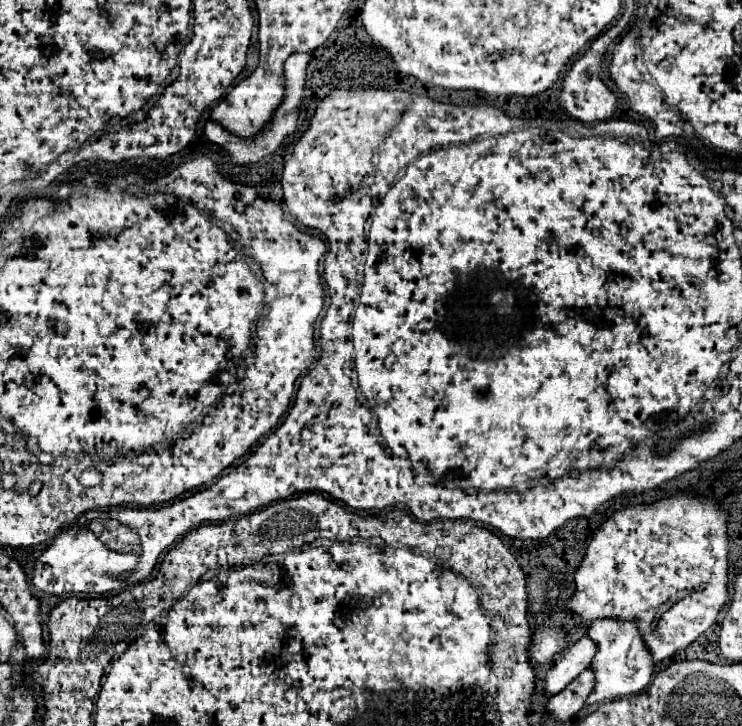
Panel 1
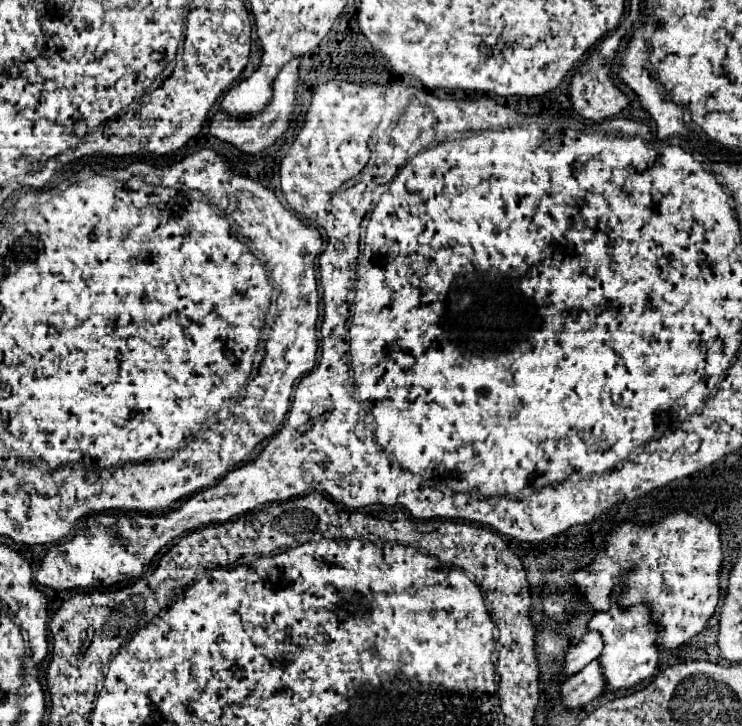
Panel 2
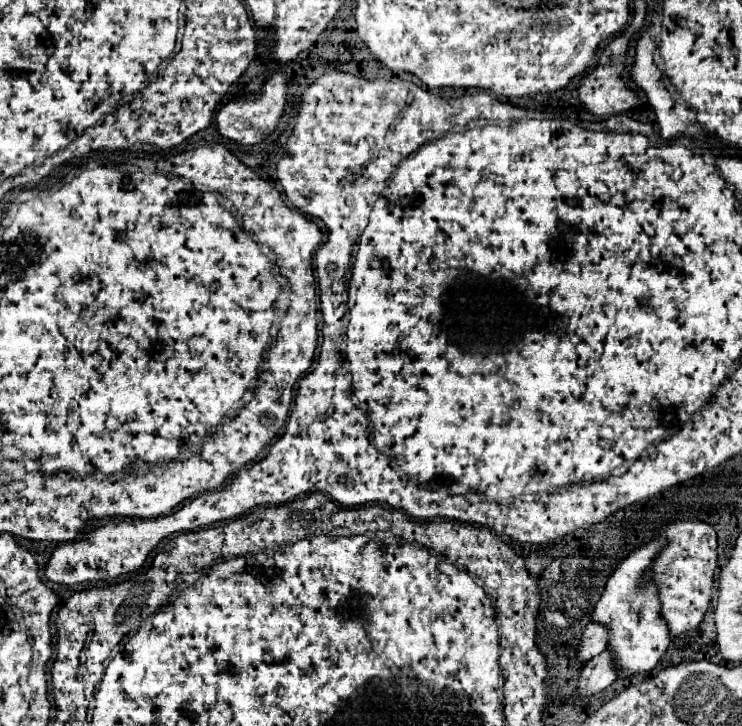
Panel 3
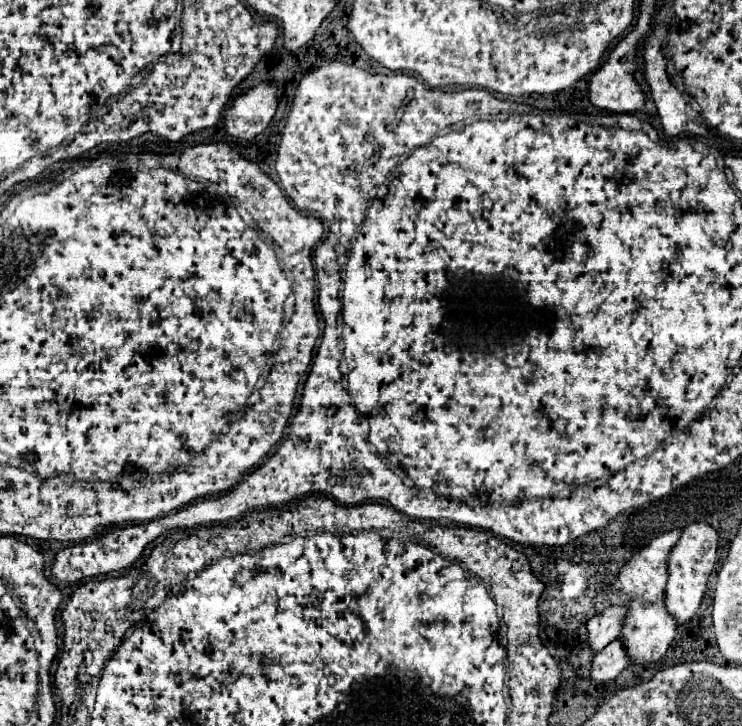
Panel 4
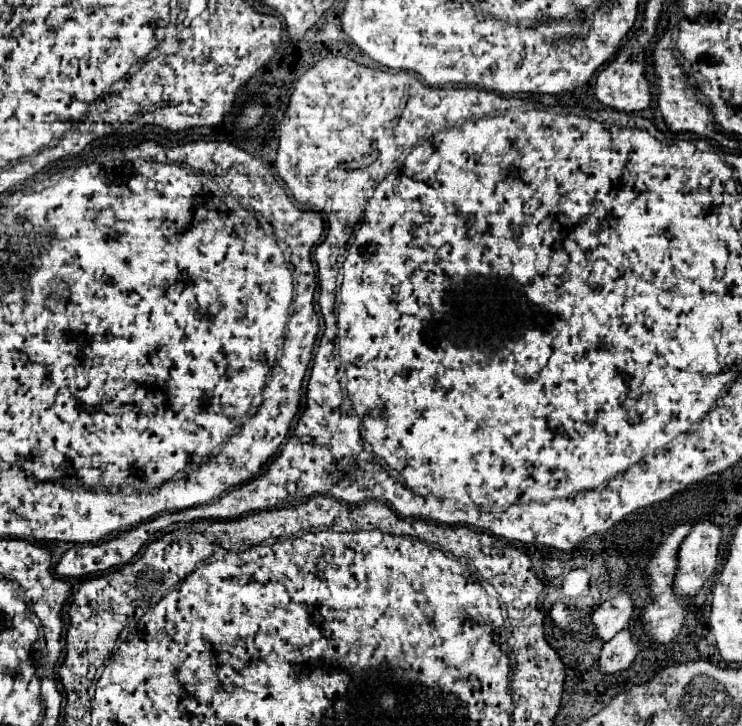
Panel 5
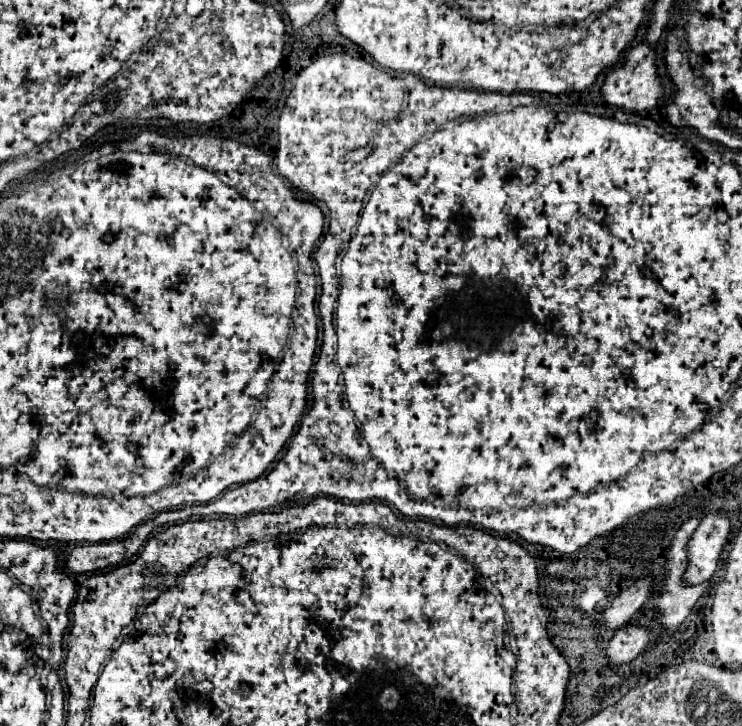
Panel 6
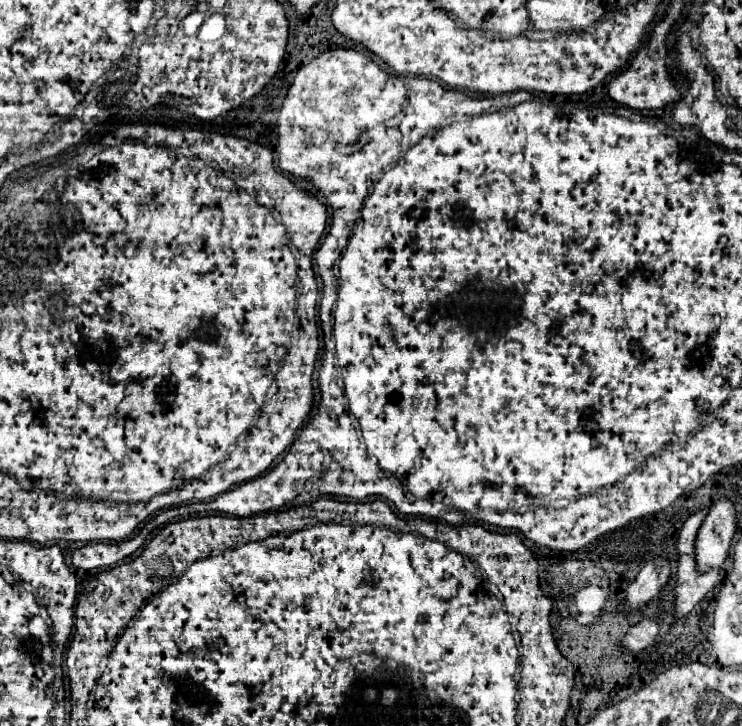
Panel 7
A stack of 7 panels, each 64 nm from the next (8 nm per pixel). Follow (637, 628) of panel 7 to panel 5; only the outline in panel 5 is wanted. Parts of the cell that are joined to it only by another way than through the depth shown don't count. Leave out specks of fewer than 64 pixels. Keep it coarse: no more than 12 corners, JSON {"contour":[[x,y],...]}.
{"contour":[[628,628],[604,644],[598,670],[622,672],[640,648]]}

